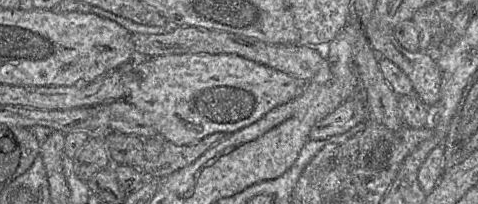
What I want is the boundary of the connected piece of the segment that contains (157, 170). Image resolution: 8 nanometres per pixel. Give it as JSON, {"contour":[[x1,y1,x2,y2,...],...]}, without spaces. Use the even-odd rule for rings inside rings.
{"contour":[[215,133,209,135,199,142,177,146,170,142,163,143,163,151,154,161,146,161,141,172,146,178,163,178,178,171,202,156,207,150,224,140,230,134]]}

